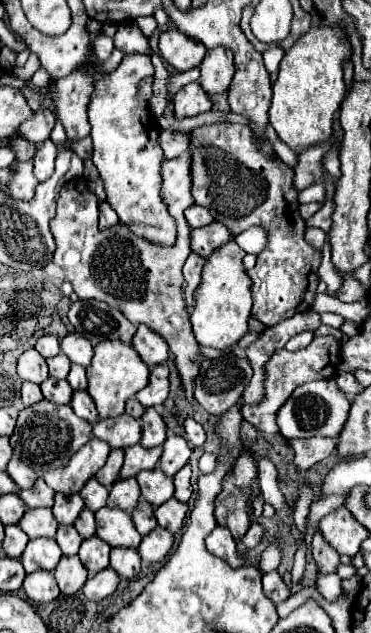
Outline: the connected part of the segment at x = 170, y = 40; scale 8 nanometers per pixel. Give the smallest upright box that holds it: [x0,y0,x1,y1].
[158,28,206,72]

